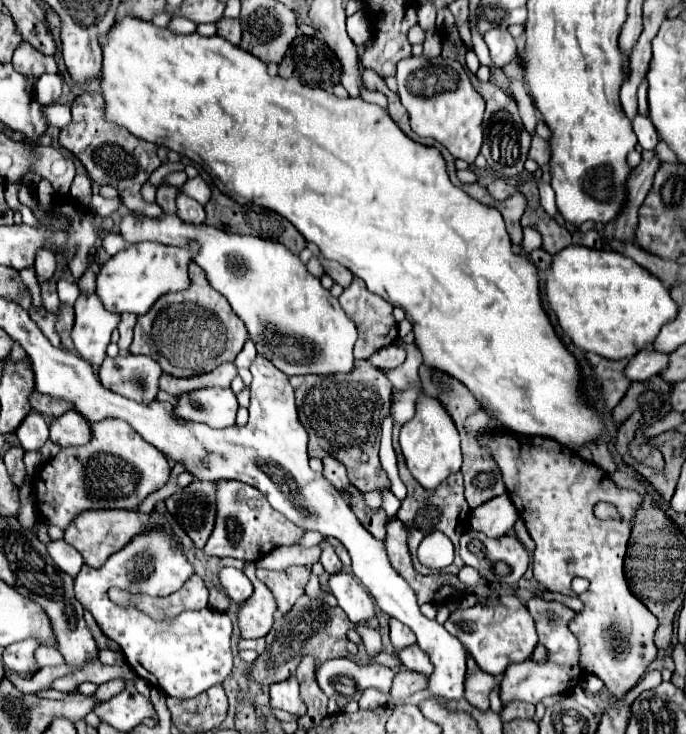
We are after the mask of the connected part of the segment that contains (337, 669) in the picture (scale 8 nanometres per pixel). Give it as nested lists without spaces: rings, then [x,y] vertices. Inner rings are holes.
[[[347,657],[331,659],[317,667],[317,683],[329,699],[335,699],[339,707],[349,701],[359,701],[365,689],[373,687],[383,693],[391,691],[395,671],[379,663],[357,665]]]

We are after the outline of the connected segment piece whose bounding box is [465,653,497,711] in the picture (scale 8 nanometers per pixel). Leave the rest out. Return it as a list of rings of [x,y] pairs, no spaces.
[[[467,653],[467,681],[465,681],[465,699],[481,709],[487,711],[489,709],[489,693],[495,689],[497,685],[497,677],[489,675],[485,671],[481,671],[477,667],[477,663],[471,659],[471,655]]]

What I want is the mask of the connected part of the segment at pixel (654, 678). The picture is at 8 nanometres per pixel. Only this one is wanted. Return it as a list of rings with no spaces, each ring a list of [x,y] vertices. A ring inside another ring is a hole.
[[[648,671],[638,684],[624,697],[624,702],[631,705],[633,701],[645,690],[656,688],[662,682],[661,672]]]

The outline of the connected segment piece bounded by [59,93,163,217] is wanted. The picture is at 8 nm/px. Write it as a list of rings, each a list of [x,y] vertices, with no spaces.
[[[85,93],[85,95],[77,97],[71,107],[71,113],[73,113],[71,123],[65,129],[61,129],[61,133],[59,133],[59,145],[65,147],[67,151],[71,151],[83,163],[83,167],[93,183],[113,185],[119,191],[119,197],[129,211],[137,211],[147,217],[161,215],[163,211],[161,211],[161,207],[157,207],[157,203],[145,203],[141,197],[143,183],[161,165],[161,161],[157,157],[159,147],[155,143],[149,143],[149,141],[143,141],[143,139],[131,135],[129,131],[125,131],[123,127],[117,127],[115,123],[109,123],[103,117],[103,113],[105,113],[103,97],[97,93],[91,93],[91,95]]]

